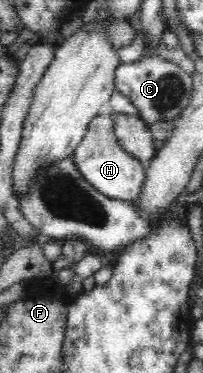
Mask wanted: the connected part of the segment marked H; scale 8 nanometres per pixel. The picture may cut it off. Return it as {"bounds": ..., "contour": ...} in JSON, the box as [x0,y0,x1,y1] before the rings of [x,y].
{"bounds":[72,109,146,202],"contour":[[[105,109],[90,121],[86,134],[72,154],[72,160],[87,183],[93,185],[103,195],[132,202],[143,189],[146,165],[118,144],[115,130],[113,130],[115,120],[111,114]]]}

